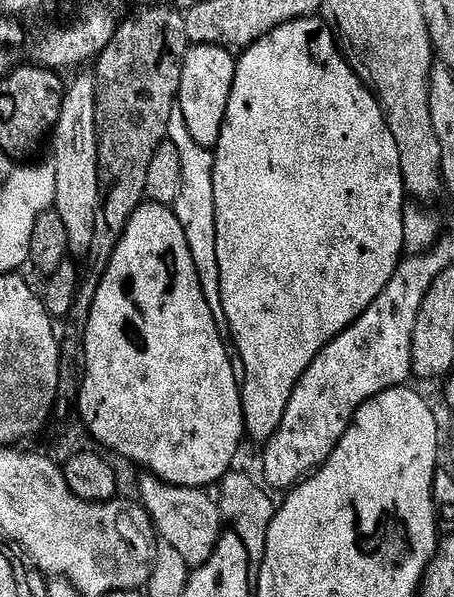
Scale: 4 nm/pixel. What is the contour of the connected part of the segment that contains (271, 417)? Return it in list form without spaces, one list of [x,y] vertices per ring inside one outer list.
[[[319,16],[299,18],[296,22],[281,24],[273,28],[273,32],[269,32],[261,40],[246,47],[238,55],[233,92],[229,96],[225,124],[221,128],[221,140],[213,153],[215,156],[213,200],[217,224],[217,268],[221,280],[221,304],[225,304],[225,320],[229,320],[233,346],[237,351],[237,358],[241,363],[243,373],[241,378],[243,429],[250,441],[252,438],[253,441],[259,442],[258,444],[266,444],[277,432],[285,416],[285,408],[289,408],[293,388],[297,388],[309,364],[313,364],[313,360],[317,360],[319,353],[337,335],[345,332],[345,328],[349,328],[356,322],[371,307],[373,300],[381,296],[381,292],[385,292],[385,284],[393,280],[400,262],[405,257],[403,248],[405,191],[401,172],[401,156],[397,152],[397,140],[393,140],[393,132],[389,128],[382,106],[371,93],[367,83],[352,72],[351,66],[339,52],[334,30]]]

